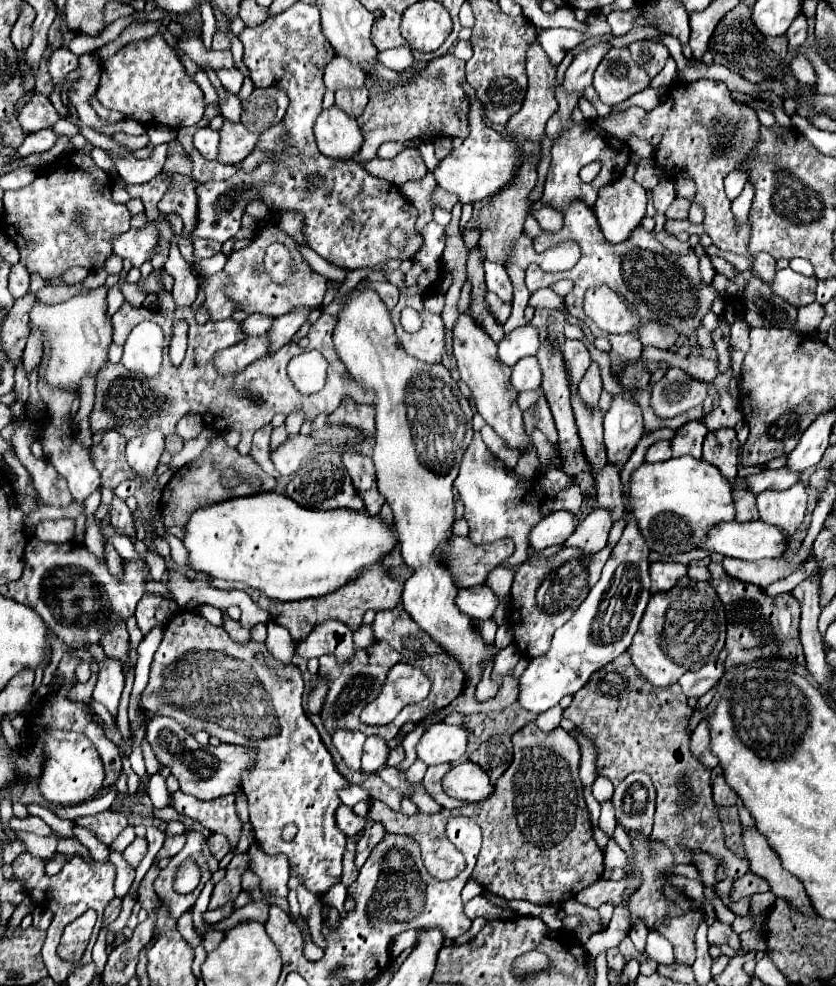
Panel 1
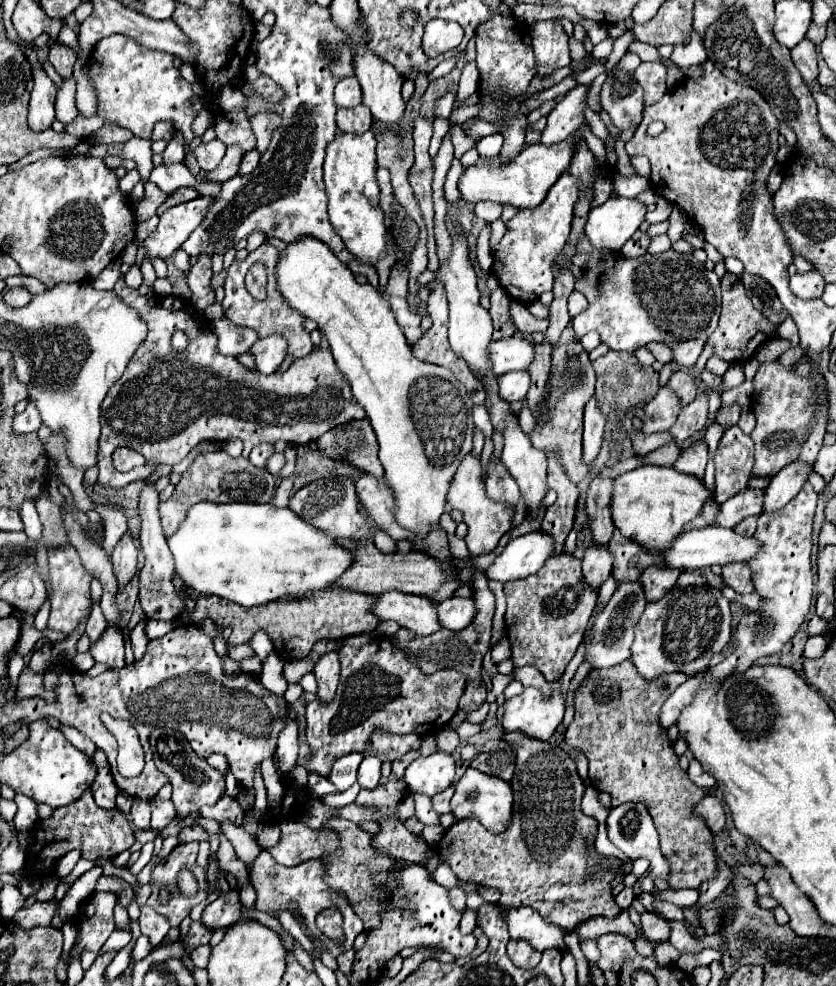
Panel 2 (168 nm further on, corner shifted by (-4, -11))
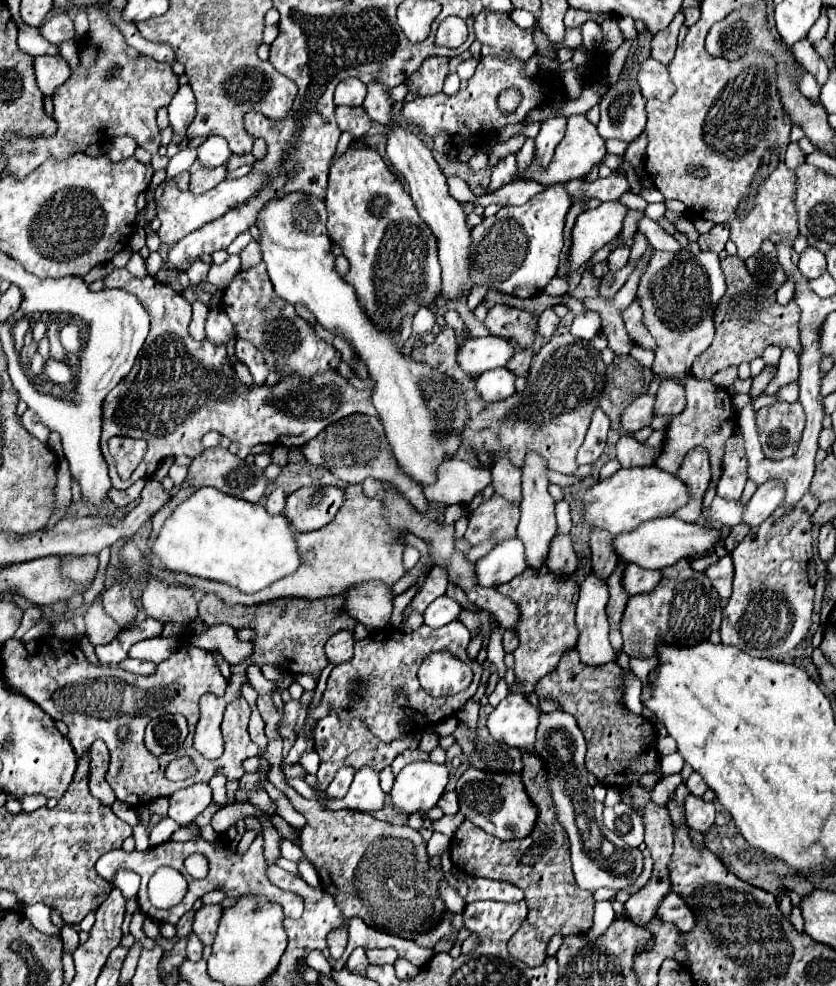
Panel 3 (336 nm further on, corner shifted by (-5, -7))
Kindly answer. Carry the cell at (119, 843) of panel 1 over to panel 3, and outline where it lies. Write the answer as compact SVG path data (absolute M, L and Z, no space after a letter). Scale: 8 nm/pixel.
M62 924L62 942L66 950L74 950L78 946L78 932L72 928L72 924Z

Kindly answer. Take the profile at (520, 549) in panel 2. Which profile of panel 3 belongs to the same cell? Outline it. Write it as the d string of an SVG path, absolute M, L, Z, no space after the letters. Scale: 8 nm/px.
M514 536L494 546L494 550L476 562L476 580L480 586L494 586L520 576L528 564L524 562L524 542Z

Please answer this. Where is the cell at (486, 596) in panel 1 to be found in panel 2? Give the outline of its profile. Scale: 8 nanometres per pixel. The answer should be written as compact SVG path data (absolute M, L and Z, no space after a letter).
M447 598L437 604L437 620L447 630L463 630L475 616L473 598Z

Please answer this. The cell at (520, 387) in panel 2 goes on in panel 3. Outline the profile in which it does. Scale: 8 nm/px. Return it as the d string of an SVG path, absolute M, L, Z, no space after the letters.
M494 368L476 378L476 390L486 402L496 402L512 396L516 392L514 388L516 374L508 368Z

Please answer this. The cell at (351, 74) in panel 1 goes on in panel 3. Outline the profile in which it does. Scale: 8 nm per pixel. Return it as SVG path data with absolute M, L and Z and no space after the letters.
M346 78L336 86L334 102L336 102L336 106L340 106L340 104L362 106L364 96L366 96L366 84L358 78Z

